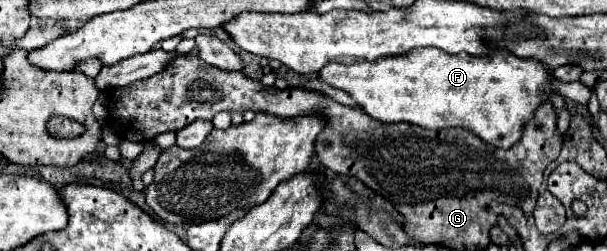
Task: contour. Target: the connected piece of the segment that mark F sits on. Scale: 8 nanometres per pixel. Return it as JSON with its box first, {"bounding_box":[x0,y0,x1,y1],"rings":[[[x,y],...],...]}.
{"bounding_box":[318,48,554,148],"rings":[[[414,48],[414,52],[406,52],[402,56],[386,56],[374,62],[358,62],[358,64],[326,64],[318,78],[332,88],[344,90],[352,96],[352,100],[374,120],[380,122],[408,122],[428,130],[442,128],[466,128],[480,136],[484,142],[496,148],[510,148],[522,136],[524,122],[530,120],[534,110],[548,100],[548,94],[554,92],[548,86],[550,70],[544,68],[538,60],[522,60],[506,50],[494,50],[486,56],[470,56],[470,54],[446,54],[438,48]]]}

